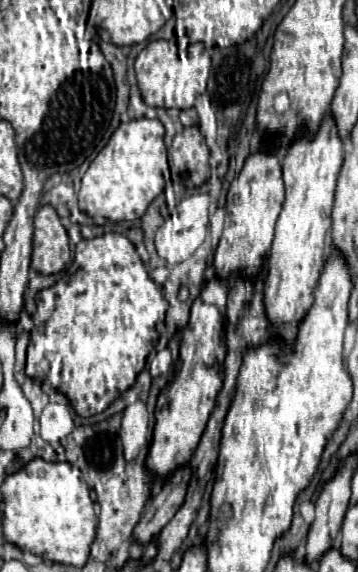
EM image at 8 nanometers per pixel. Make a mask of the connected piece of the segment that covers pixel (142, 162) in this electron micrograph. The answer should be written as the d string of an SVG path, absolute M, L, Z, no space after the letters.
M131 120L121 124L109 144L97 154L89 170L83 176L81 190L77 194L79 208L87 216L103 216L111 222L137 220L145 214L147 206L163 192L163 170L169 169L167 150L163 144L165 128L159 120Z

